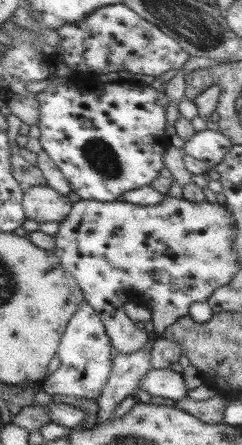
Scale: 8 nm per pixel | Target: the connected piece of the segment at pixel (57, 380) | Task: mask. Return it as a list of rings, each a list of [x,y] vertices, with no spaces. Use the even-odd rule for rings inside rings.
[[[83,300],[78,311],[68,319],[58,349],[55,352],[55,357],[60,360],[60,366],[39,383],[40,389],[49,395],[64,394],[66,396],[76,396],[76,398],[96,400],[109,378],[112,354],[113,349],[106,337],[99,316]]]

